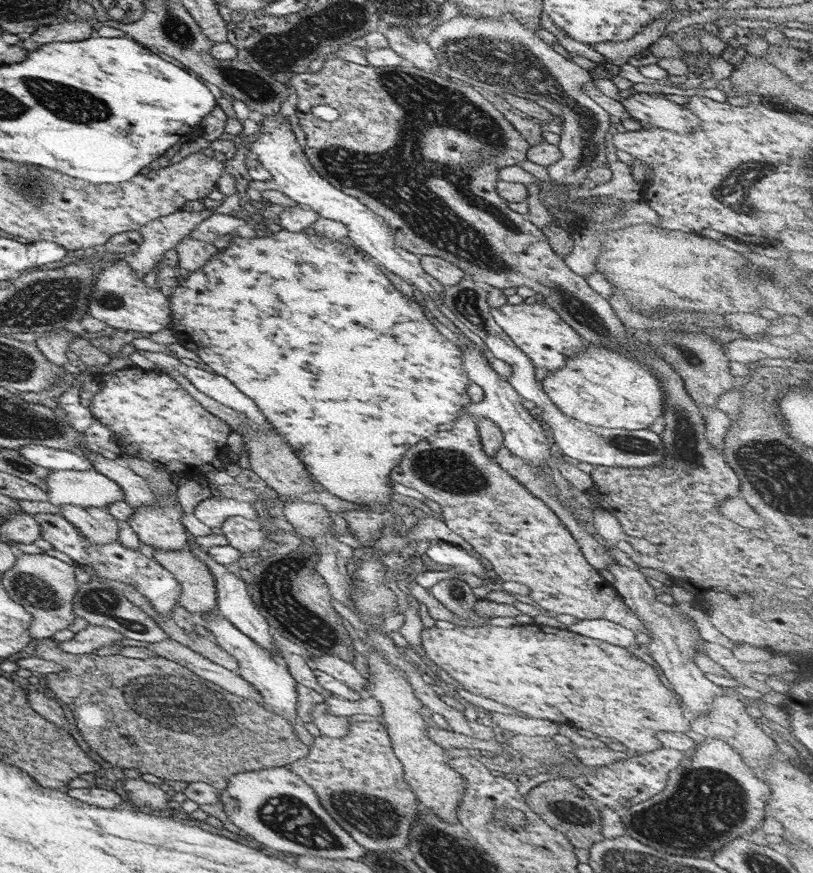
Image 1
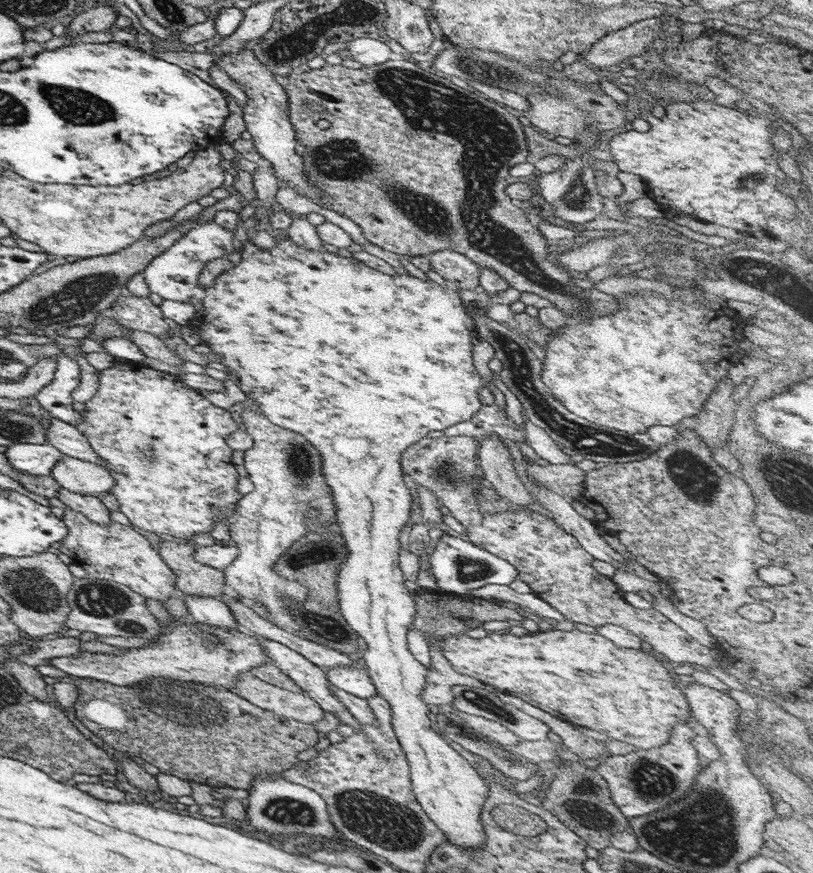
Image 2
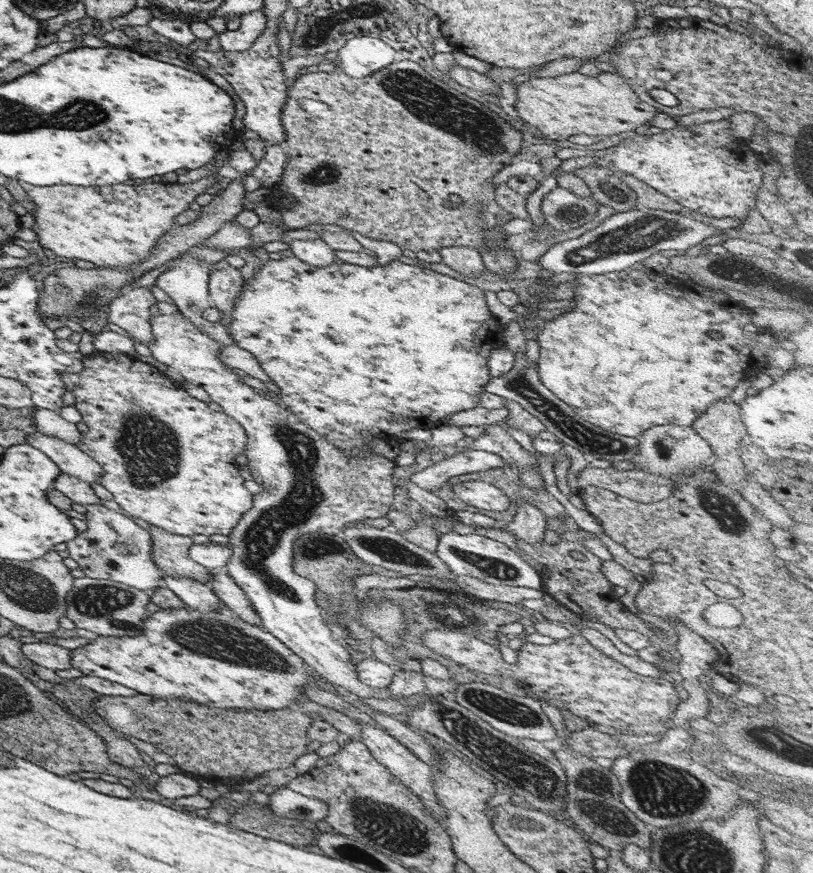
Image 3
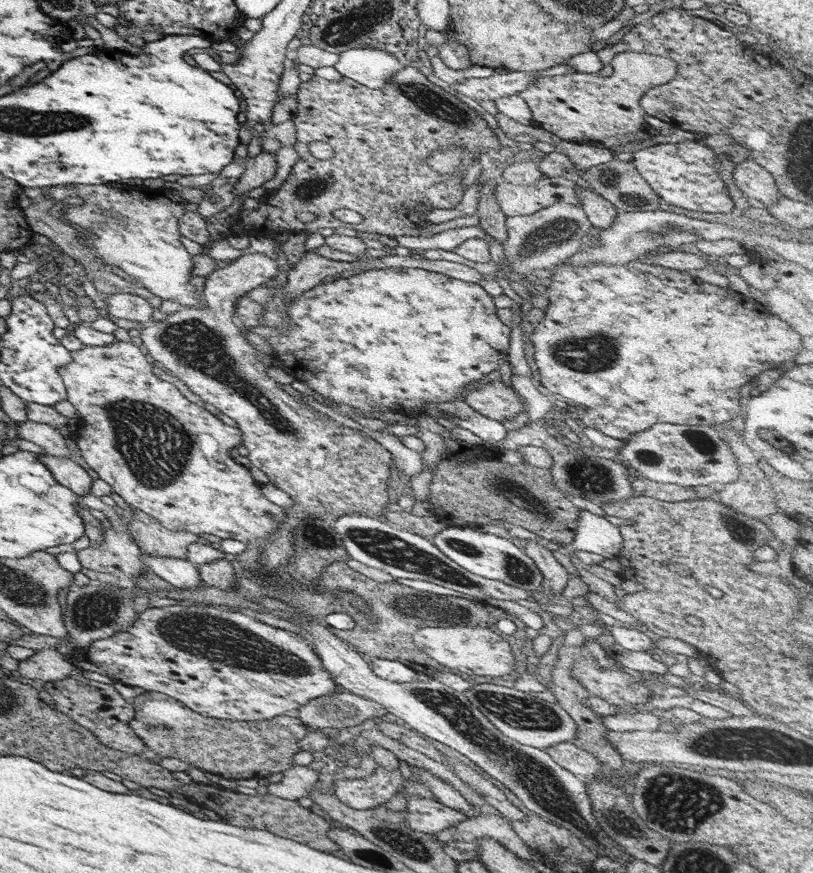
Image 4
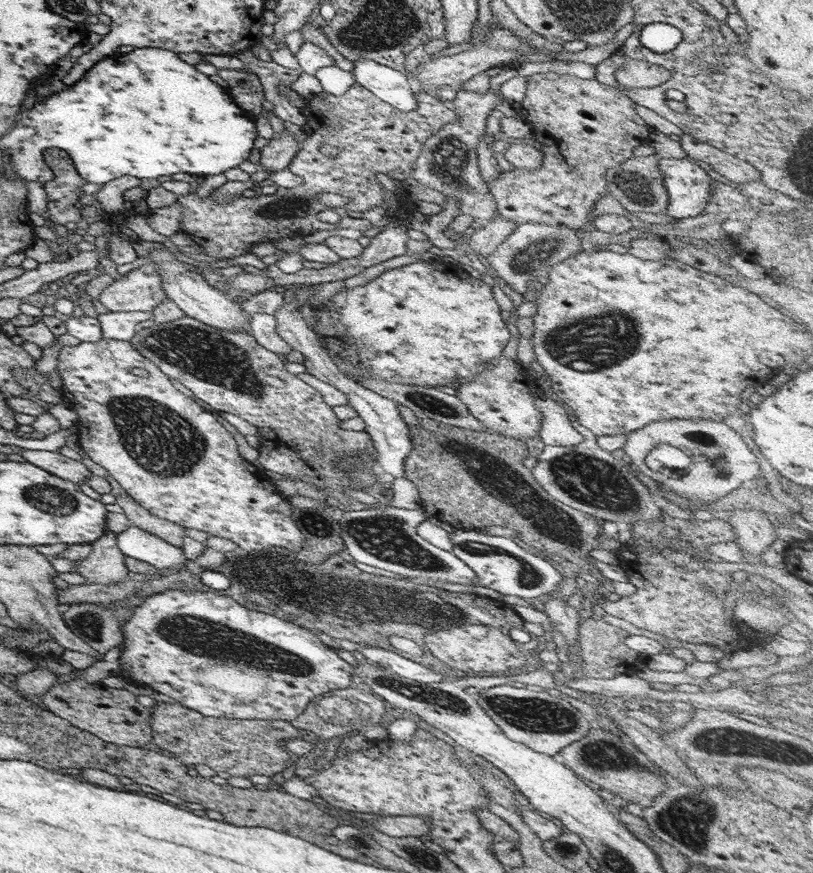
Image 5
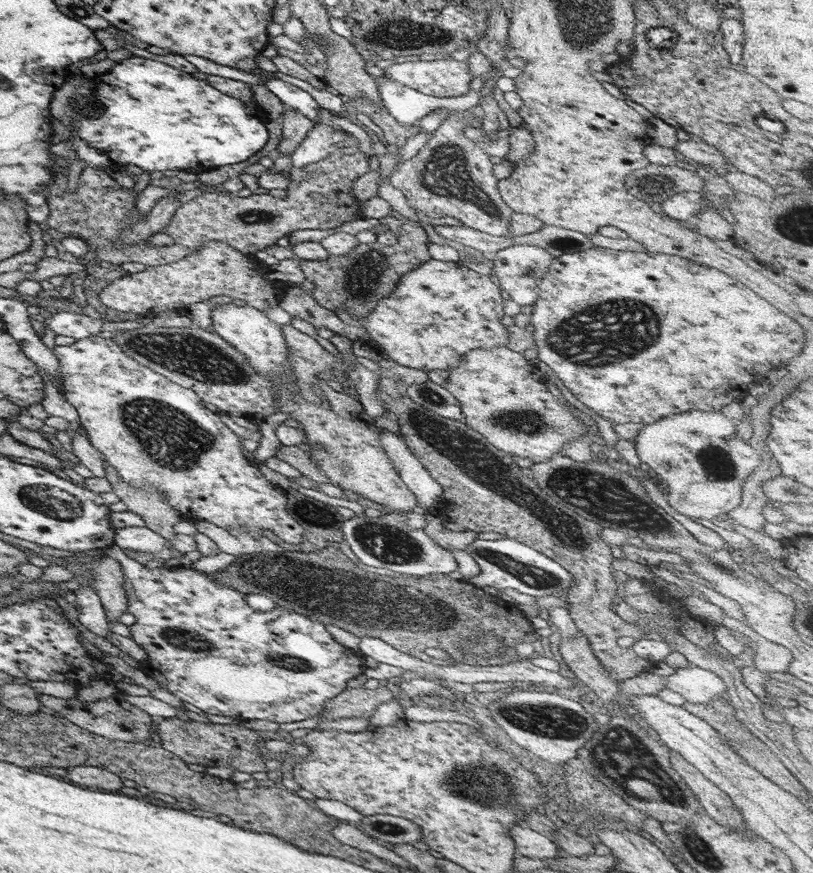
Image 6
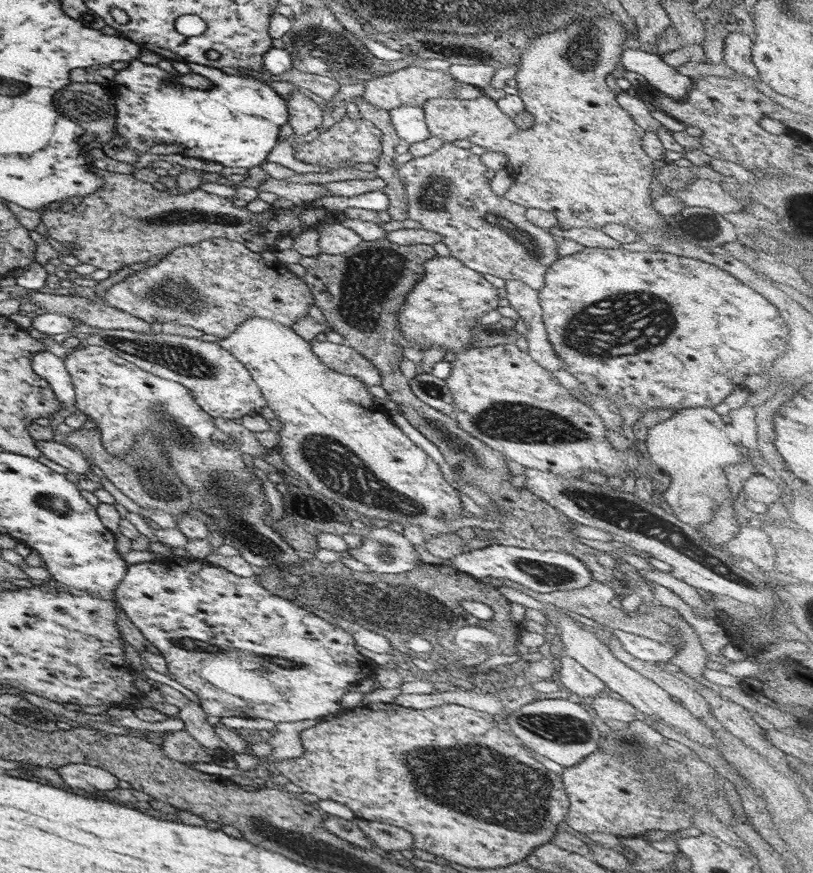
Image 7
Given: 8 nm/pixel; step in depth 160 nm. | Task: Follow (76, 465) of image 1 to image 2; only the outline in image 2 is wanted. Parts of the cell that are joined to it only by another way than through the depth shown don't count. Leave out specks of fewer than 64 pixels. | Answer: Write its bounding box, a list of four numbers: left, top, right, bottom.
[4,442,64,476]

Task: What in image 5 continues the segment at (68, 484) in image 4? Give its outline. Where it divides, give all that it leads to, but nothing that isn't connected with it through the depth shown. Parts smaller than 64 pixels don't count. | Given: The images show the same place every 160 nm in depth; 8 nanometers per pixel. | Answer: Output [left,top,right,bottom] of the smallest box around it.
[19,449,92,486]

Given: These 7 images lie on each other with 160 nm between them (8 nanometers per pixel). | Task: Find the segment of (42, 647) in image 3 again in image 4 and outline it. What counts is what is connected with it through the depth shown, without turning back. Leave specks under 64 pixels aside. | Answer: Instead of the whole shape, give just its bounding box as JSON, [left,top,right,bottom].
[18,648,75,681]

